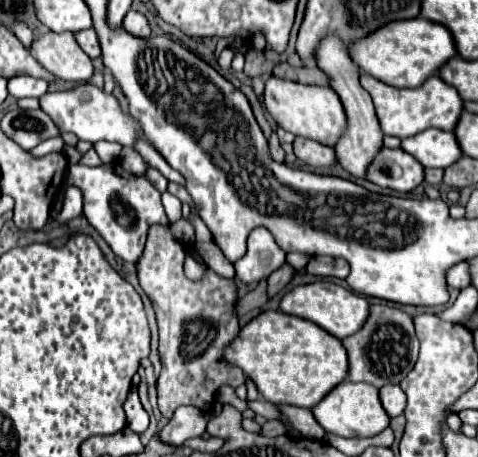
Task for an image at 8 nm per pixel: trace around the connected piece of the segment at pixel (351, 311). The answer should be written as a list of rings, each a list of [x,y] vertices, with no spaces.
[[[313,282],[305,286],[297,286],[291,292],[287,292],[281,300],[281,310],[291,316],[299,316],[305,320],[315,322],[329,334],[337,336],[339,340],[355,334],[361,330],[361,326],[367,322],[369,316],[369,300],[361,294],[355,294],[353,290],[347,290],[333,282]]]

